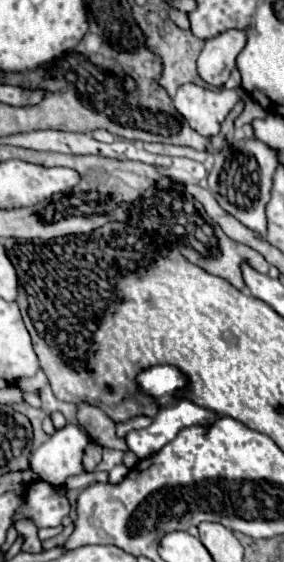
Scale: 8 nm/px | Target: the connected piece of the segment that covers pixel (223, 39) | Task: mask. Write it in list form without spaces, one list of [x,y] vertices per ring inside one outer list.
[[[226,30],[224,34],[206,40],[198,56],[200,78],[214,88],[222,88],[230,72],[236,68],[236,56],[244,44],[246,34],[242,30]]]

